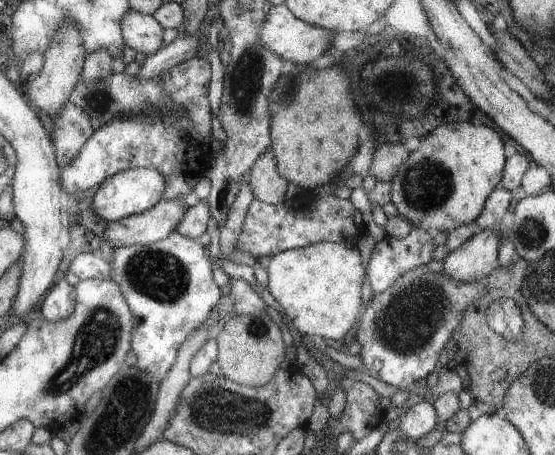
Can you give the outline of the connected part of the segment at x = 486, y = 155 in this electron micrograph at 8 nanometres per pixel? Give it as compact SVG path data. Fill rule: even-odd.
M469 122L461 126L455 131L445 129L443 136L435 129L423 138L421 147L410 152L391 180L390 201L413 227L447 233L473 223L497 186L513 190L529 168L529 160L523 154L505 158L501 136L490 126L473 126Z

